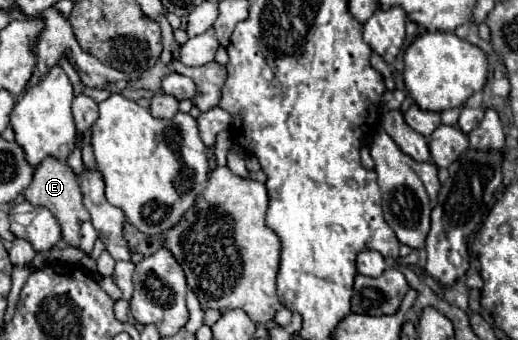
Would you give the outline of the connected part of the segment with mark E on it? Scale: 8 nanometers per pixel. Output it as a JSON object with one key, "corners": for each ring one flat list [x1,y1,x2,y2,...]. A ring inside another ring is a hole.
{"corners":[[43,160,43,164,33,174,29,188,25,190,25,200,35,206,47,208,61,226,61,240,67,246,79,248,79,230,81,230,81,224,89,220,89,216,87,216,87,208,83,206,83,194,79,188,79,180,67,164,59,160]]}

